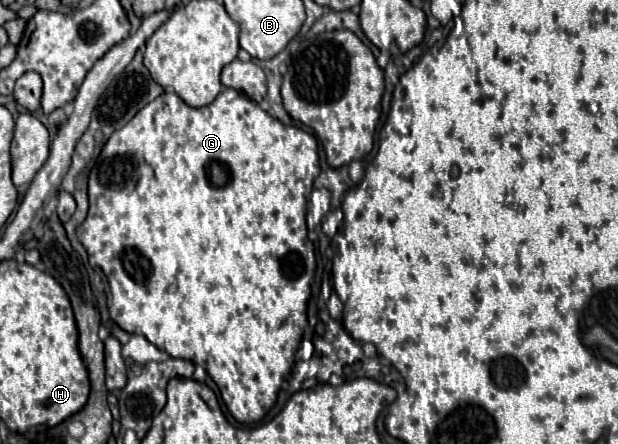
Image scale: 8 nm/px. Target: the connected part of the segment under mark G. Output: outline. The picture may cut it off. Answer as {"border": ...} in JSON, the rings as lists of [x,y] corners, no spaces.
{"border":[[[235,89],[221,91],[211,105],[199,109],[185,105],[177,93],[167,91],[153,101],[153,107],[151,103],[145,105],[123,129],[115,131],[107,139],[97,167],[99,169],[91,169],[89,173],[89,213],[77,227],[77,237],[89,255],[89,265],[107,285],[105,293],[111,319],[127,333],[147,337],[155,347],[167,351],[171,357],[189,359],[195,365],[201,365],[217,383],[229,413],[237,422],[243,425],[260,422],[275,405],[281,383],[291,373],[303,329],[307,327],[307,301],[311,295],[309,285],[315,273],[315,249],[307,239],[305,211],[311,183],[321,171],[315,137],[295,125],[283,125],[279,119],[263,111],[253,99],[237,93]]]}

